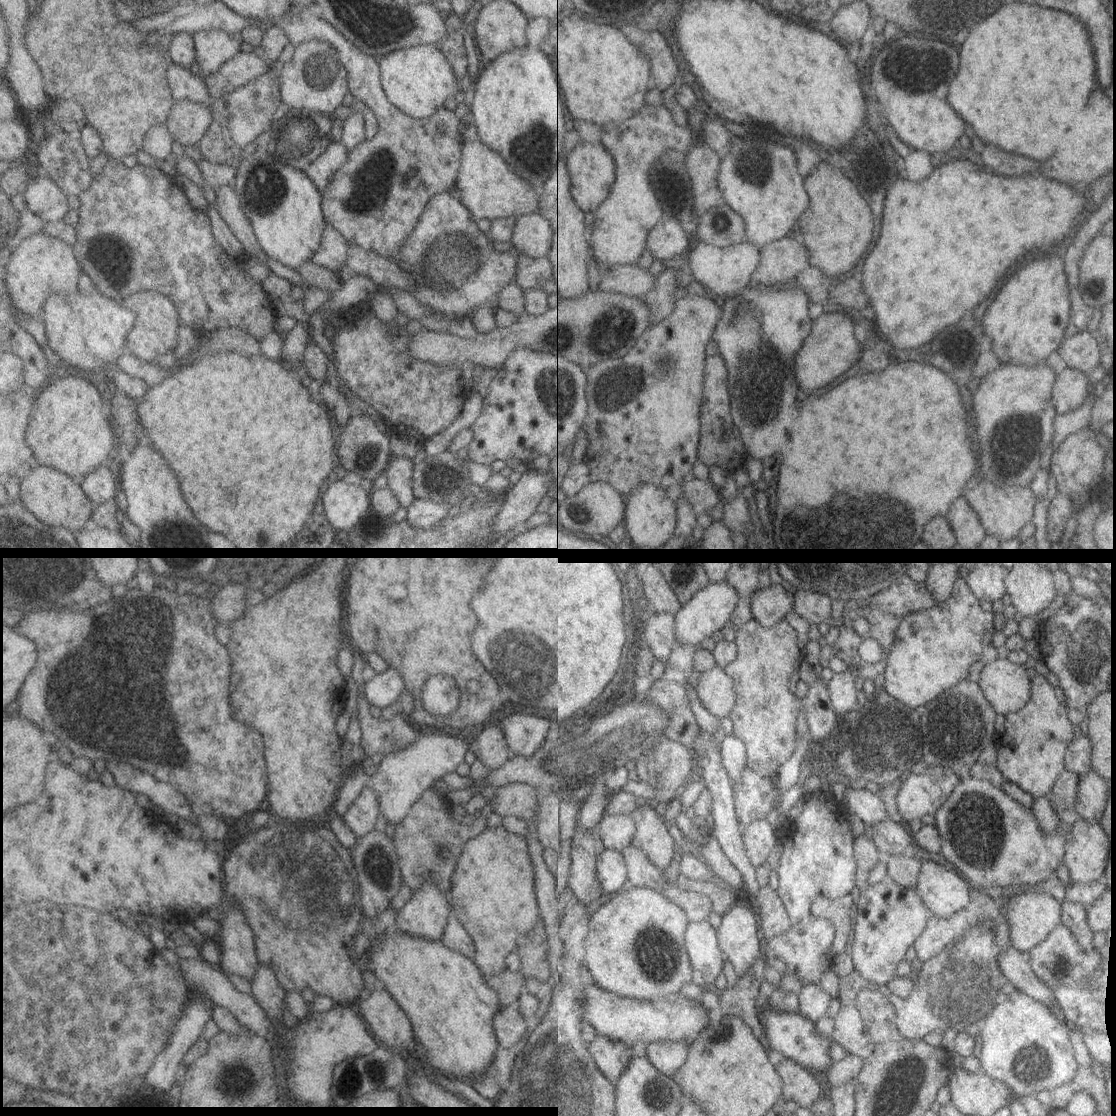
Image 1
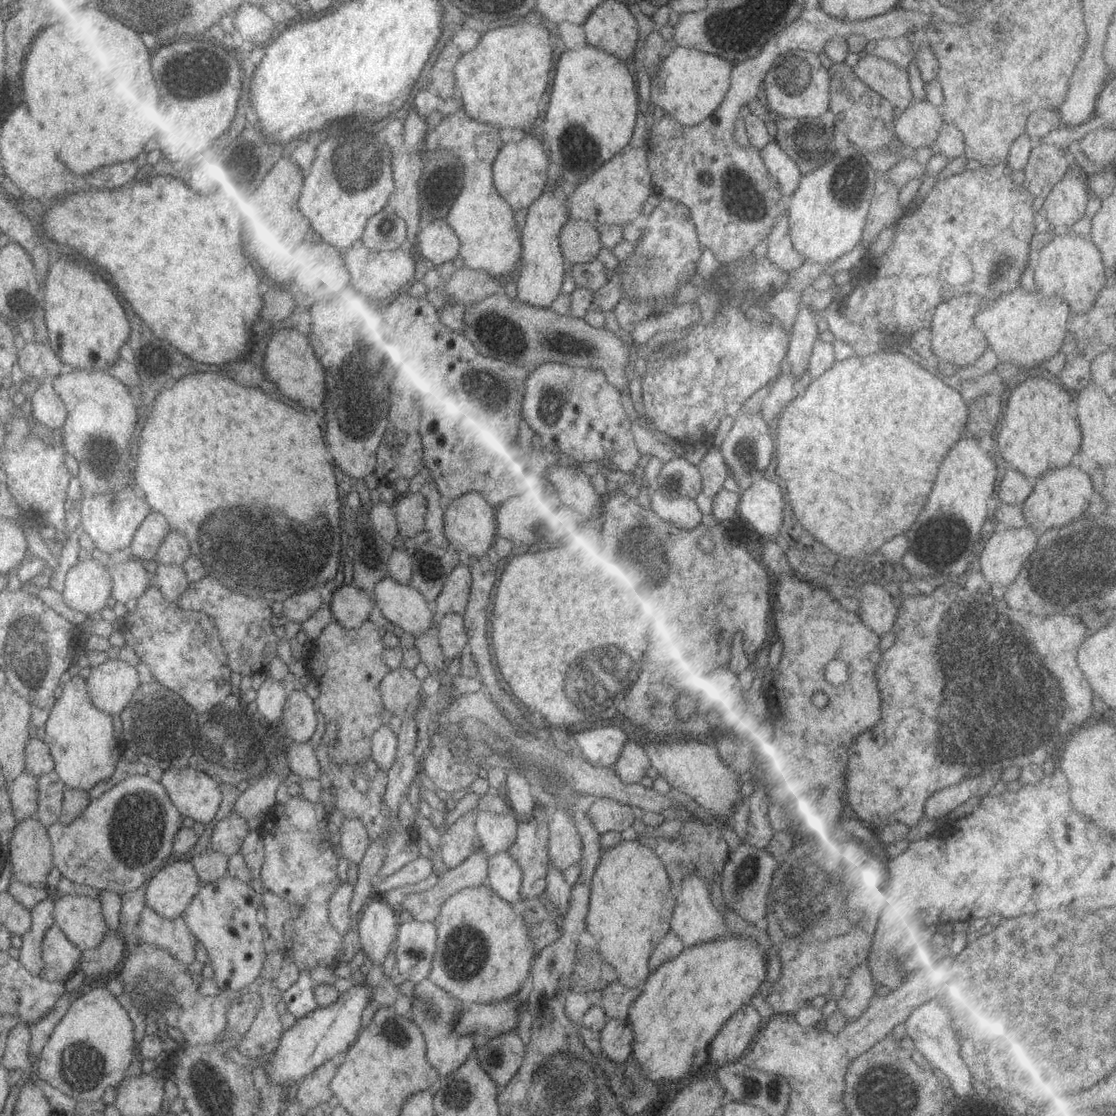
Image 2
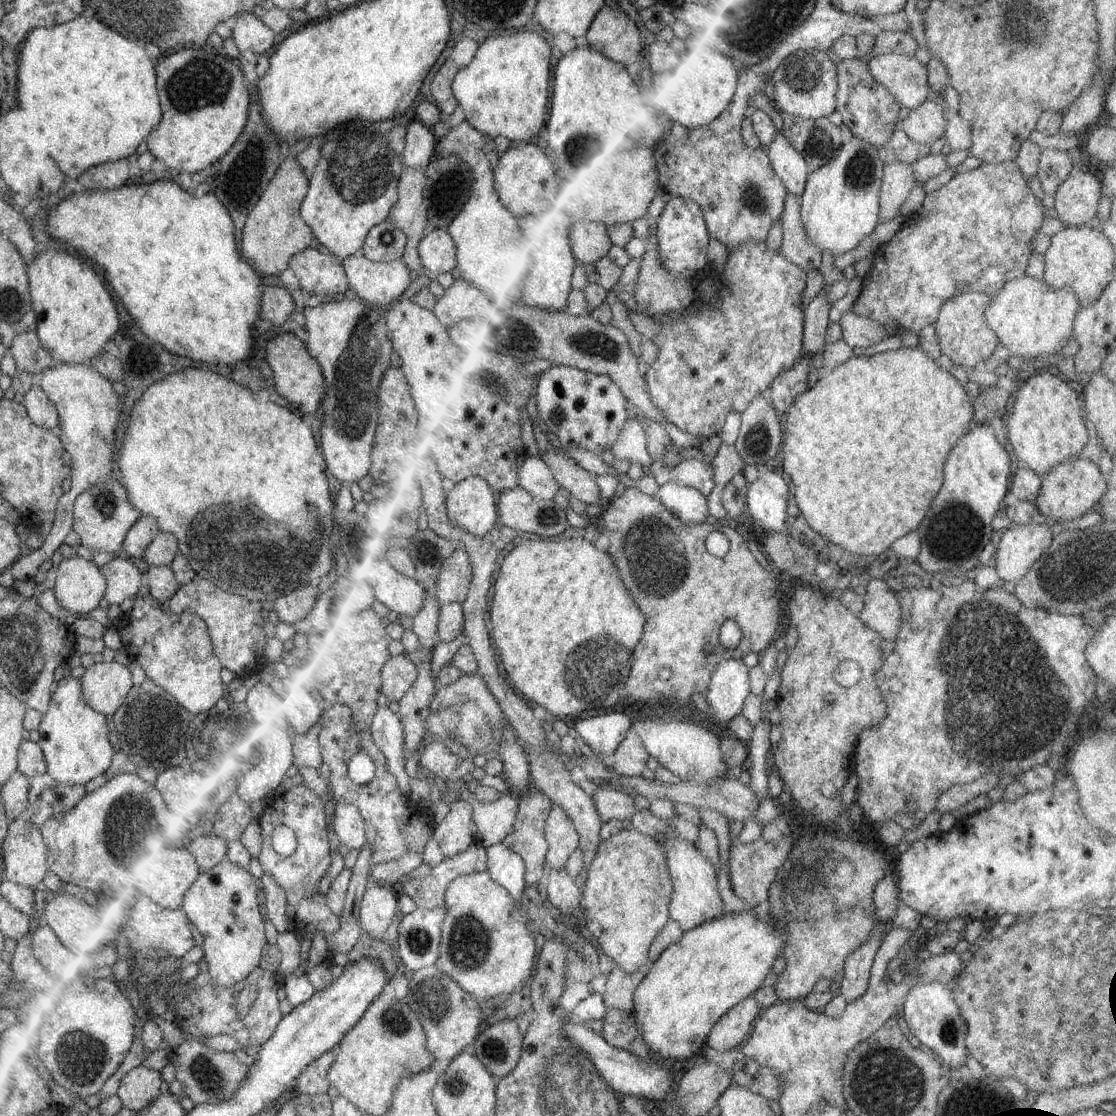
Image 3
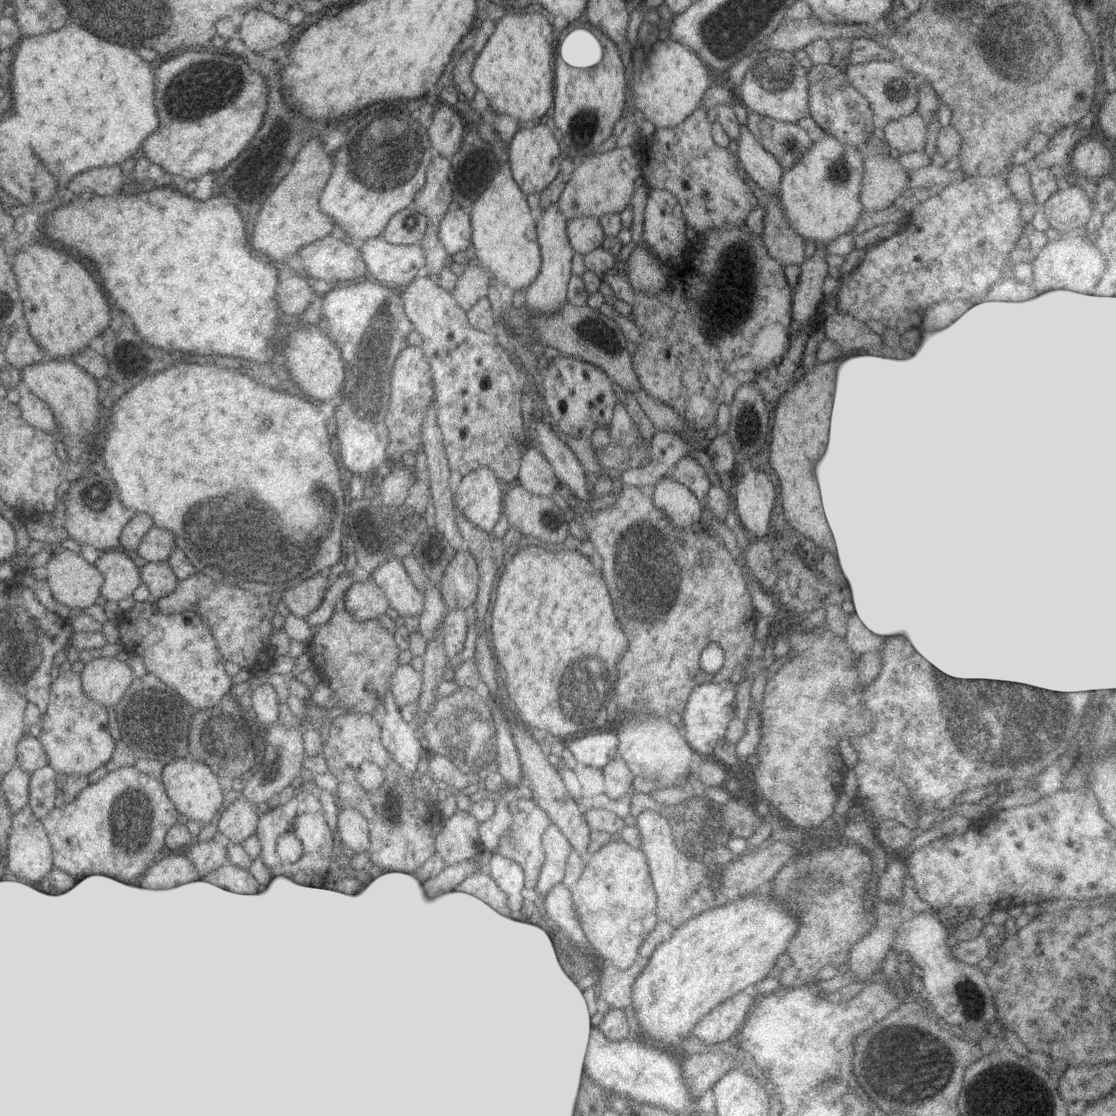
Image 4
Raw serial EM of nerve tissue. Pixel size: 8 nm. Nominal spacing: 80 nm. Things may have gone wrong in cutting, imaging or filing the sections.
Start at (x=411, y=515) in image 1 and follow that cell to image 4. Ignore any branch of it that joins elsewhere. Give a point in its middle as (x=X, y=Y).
(x=682, y=508)

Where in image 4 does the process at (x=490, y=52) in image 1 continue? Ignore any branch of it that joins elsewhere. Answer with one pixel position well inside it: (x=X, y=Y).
(x=604, y=9)

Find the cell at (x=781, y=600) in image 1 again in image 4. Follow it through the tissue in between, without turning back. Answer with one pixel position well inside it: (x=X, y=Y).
(x=364, y=600)

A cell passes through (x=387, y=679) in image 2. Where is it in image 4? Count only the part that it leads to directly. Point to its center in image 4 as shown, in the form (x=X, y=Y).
(x=407, y=685)

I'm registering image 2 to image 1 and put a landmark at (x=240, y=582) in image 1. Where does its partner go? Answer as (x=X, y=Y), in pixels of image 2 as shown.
(x=873, y=587)

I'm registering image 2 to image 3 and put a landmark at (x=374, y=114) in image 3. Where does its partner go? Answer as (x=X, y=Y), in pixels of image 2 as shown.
(x=373, y=103)

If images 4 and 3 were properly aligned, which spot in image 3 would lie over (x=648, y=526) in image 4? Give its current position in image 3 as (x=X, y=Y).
(x=658, y=519)

